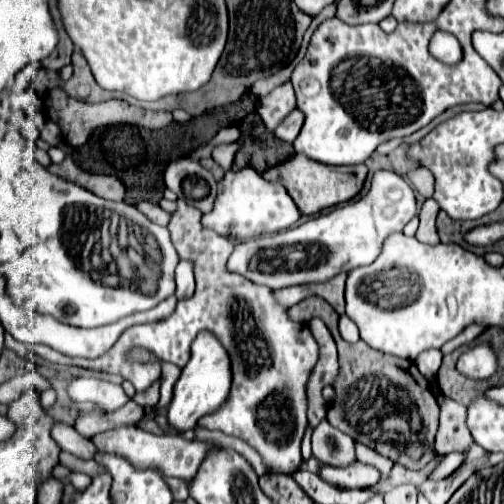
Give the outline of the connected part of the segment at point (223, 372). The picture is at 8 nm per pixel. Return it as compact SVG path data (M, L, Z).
M201 333L191 347L189 363L183 367L181 377L173 387L173 399L167 409L169 427L175 433L185 433L189 429L195 429L197 421L203 415L219 409L219 405L229 395L229 387L231 387L231 365L223 345L211 333Z

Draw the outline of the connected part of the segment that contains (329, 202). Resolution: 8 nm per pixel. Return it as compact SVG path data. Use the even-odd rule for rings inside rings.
M297 153L289 161L265 171L263 177L269 181L281 183L287 189L287 193L291 195L291 199L295 201L295 205L299 207L301 215L315 215L327 207L333 207L333 205L339 205L339 203L353 199L363 189L363 183L367 179L367 167L365 165L329 167L329 165L311 161L305 155Z

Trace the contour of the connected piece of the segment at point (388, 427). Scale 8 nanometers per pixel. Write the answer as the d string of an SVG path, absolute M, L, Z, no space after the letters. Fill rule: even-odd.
M309 297L289 309L293 319L301 315L321 317L329 327L337 349L339 349L339 367L341 373L333 389L337 391L337 401L329 405L327 421L339 431L351 435L357 443L363 443L393 463L403 465L405 469L421 469L435 457L435 433L439 427L439 405L427 385L427 379L419 373L417 365L395 355L385 355L373 351L363 341L351 345L341 339L337 331L339 315L329 303L321 297ZM381 407L381 411L379 411ZM373 409L373 411L371 411ZM377 415L395 415L395 417L377 417Z

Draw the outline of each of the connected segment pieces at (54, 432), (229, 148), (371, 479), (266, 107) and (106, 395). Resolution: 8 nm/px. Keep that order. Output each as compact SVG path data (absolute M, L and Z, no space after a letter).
M53 425L53 429L51 429L51 437L59 443L59 447L63 449L63 451L69 451L69 453L73 453L73 455L77 455L77 457L83 457L83 459L95 459L95 455L97 455L97 447L89 441L89 439L85 439L85 437L81 437L73 427L69 427L69 425Z
M229 143L229 145L217 145L215 149L213 149L213 159L227 171L227 169L231 169L231 165L233 165L233 159L235 159L235 155L237 155L237 151L239 151L239 143Z
M357 461L351 467L325 467L321 469L321 479L341 489L363 489L377 483L379 471Z
M285 83L277 89L273 89L269 95L261 97L257 113L261 115L265 127L269 133L275 133L275 127L281 125L281 119L285 119L285 115L289 115L289 111L297 109L295 103L295 93L291 83Z
M73 379L67 387L67 393L71 401L95 403L103 413L113 413L129 401L121 385L113 385L101 379Z

